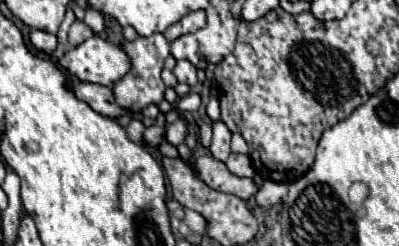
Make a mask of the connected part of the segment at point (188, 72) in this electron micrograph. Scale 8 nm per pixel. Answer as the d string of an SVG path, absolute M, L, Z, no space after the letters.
M178 60L172 72L174 72L174 76L178 78L178 82L190 84L190 86L196 84L196 66L190 64L188 60Z

